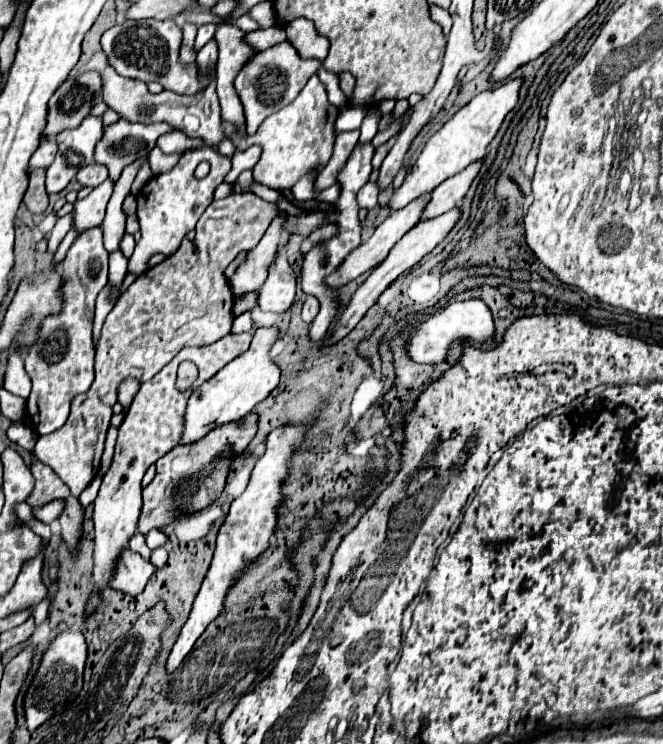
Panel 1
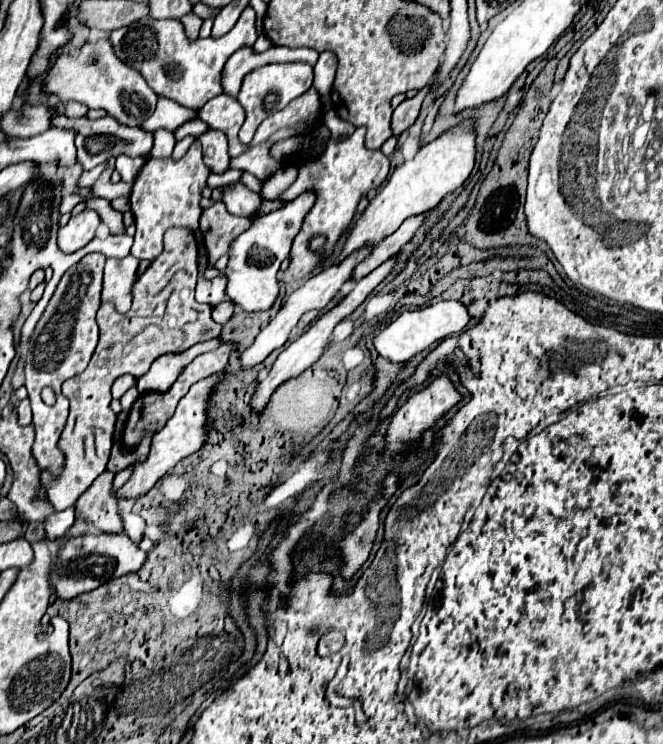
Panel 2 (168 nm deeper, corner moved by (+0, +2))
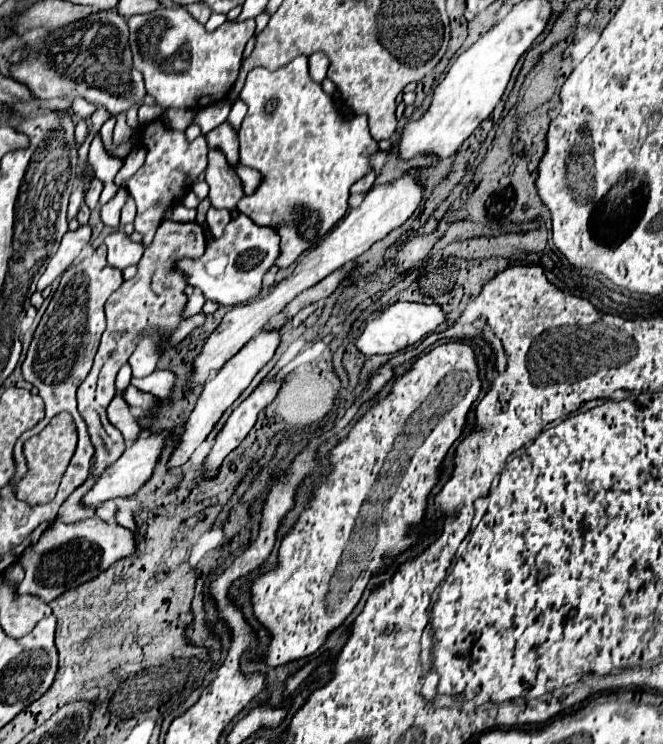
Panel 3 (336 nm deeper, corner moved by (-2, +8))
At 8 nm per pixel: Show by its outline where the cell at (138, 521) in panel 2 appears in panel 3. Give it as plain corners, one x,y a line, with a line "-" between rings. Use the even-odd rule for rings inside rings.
106,501
106,503
98,505
94,513
96,513
100,519
104,519
104,521
114,521
114,515
116,515
116,505
114,505
114,501

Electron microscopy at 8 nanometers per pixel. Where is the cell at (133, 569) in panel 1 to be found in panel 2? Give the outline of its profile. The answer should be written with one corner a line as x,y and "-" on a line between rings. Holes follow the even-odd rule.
102,533
102,535
80,535
62,545
62,551
54,559
52,567
52,583
56,589
58,597
72,599
80,593
88,593
102,585
108,579
116,579
128,573
136,573
136,569
142,569
146,561
146,553
138,549
128,535
112,535
112,533

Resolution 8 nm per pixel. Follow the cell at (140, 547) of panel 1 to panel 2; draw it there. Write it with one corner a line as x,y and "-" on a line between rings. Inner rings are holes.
104,471
88,491
76,501
78,517
86,519
90,525
108,531
108,533
124,533
124,523
120,519
118,501
110,493
114,473

